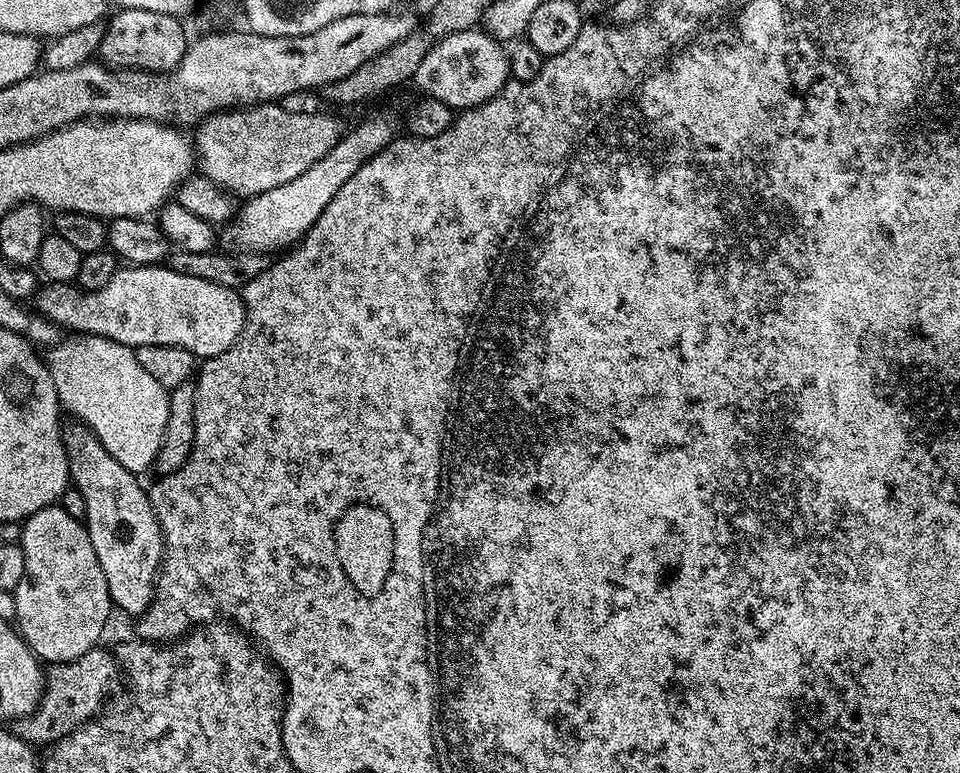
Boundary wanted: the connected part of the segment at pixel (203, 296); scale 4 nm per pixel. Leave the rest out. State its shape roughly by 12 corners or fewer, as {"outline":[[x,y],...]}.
{"outline":[[160,264],[102,290],[45,283],[34,308],[133,350],[230,350],[237,289]]}

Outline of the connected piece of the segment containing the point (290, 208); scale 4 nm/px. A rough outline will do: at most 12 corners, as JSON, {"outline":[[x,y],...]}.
{"outline":[[376,112],[310,170],[239,205],[218,240],[275,253],[303,240],[330,198],[397,139]]}

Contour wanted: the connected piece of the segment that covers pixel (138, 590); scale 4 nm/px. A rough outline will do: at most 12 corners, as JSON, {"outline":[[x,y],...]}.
{"outline":[[87,426],[68,479],[117,609],[152,605],[164,534],[141,477]]}

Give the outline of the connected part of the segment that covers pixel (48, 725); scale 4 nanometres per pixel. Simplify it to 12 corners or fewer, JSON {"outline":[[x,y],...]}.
{"outline":[[103,646],[53,663],[10,731],[51,746],[101,715],[118,676]]}

